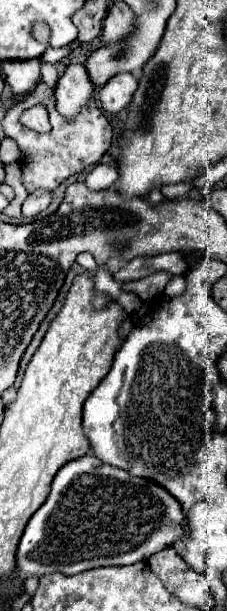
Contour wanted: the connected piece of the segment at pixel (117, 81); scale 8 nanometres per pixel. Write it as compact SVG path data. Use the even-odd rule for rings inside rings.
M132 73L114 75L102 89L100 89L100 105L108 113L122 111L130 101L138 87L138 81Z

